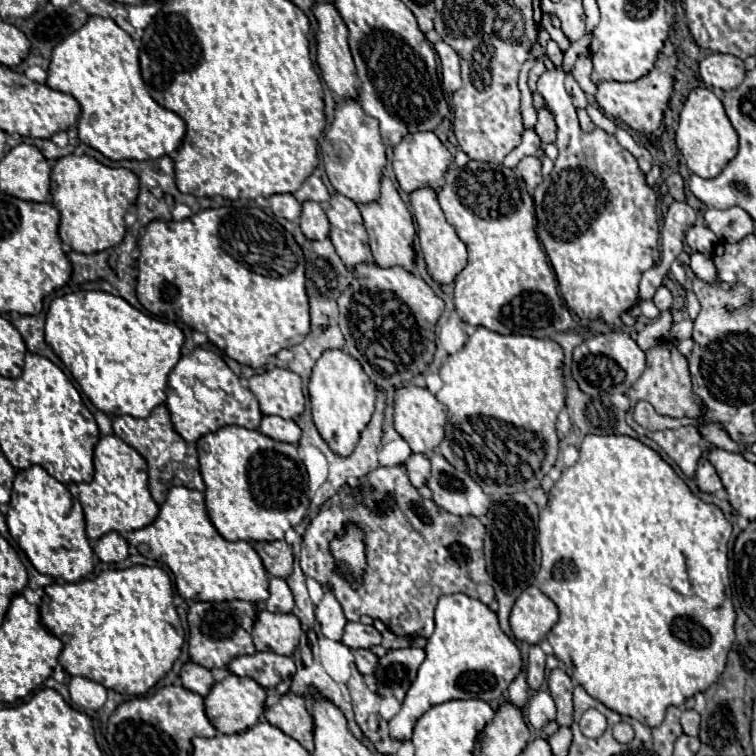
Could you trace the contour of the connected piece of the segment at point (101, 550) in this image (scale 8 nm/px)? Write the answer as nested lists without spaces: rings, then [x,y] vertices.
[[[109,532],[109,534],[105,534],[105,536],[101,536],[101,538],[97,538],[97,540],[93,542],[93,552],[95,552],[95,556],[97,556],[101,562],[107,562],[107,564],[125,560],[125,558],[129,556],[127,548],[129,548],[129,546],[127,546],[125,538],[123,538],[121,534],[117,534],[117,532]]]

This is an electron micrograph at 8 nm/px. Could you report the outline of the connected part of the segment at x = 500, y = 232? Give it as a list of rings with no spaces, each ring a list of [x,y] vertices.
[[[467,162],[463,168],[451,164],[449,170],[445,172],[445,184],[441,186],[441,190],[437,192],[437,198],[439,198],[439,204],[441,204],[441,210],[445,212],[445,218],[449,224],[455,226],[457,230],[457,236],[463,240],[463,244],[467,246],[467,252],[469,252],[469,258],[467,258],[467,266],[455,276],[455,312],[459,314],[459,318],[471,326],[485,326],[487,330],[493,330],[497,334],[525,334],[525,336],[533,336],[533,338],[551,338],[555,332],[565,332],[565,330],[571,330],[575,328],[575,322],[569,314],[569,310],[563,306],[563,300],[557,292],[557,278],[555,278],[555,272],[553,268],[549,266],[547,262],[547,254],[543,252],[541,244],[539,244],[539,238],[535,234],[535,206],[533,206],[533,198],[531,194],[527,192],[525,188],[525,182],[521,180],[521,176],[517,176],[515,170],[511,168],[505,168],[505,166],[497,166],[497,168],[491,168],[487,162]]]

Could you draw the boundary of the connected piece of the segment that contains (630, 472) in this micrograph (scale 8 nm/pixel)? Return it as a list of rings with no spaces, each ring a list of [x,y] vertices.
[[[587,434],[581,444],[581,458],[575,466],[565,468],[561,478],[549,490],[549,502],[541,510],[539,518],[539,546],[543,548],[541,570],[537,574],[537,586],[559,608],[559,620],[547,634],[554,655],[567,667],[575,668],[573,678],[589,692],[603,694],[603,704],[611,710],[619,708],[621,716],[631,716],[641,724],[655,728],[663,722],[669,706],[681,706],[685,698],[705,692],[721,676],[727,660],[727,652],[735,640],[731,638],[731,624],[735,624],[735,610],[730,597],[730,570],[728,547],[732,534],[731,524],[721,510],[713,504],[705,504],[687,488],[687,484],[673,472],[673,468],[649,446],[629,436],[593,436]]]

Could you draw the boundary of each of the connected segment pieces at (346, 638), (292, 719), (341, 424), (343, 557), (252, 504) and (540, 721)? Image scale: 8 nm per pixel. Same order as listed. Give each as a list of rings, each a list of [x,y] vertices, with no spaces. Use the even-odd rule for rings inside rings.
[[[347,622],[341,642],[349,648],[371,648],[375,644],[381,644],[381,634],[373,626],[365,626],[361,622]]]
[[[293,692],[283,694],[275,706],[265,710],[265,718],[295,738],[307,752],[313,752],[313,718],[303,696]]]
[[[325,350],[323,356],[313,366],[309,380],[309,400],[313,410],[313,422],[323,436],[323,440],[333,448],[333,452],[347,456],[353,452],[361,430],[369,424],[375,408],[375,388],[365,374],[359,360],[355,360],[345,350]]]
[[[349,524],[343,538],[335,538],[331,542],[331,552],[335,560],[339,562],[339,568],[345,576],[361,576],[365,570],[365,544],[363,544],[363,532]]]
[[[223,426],[217,432],[209,432],[197,440],[201,476],[205,482],[205,504],[207,514],[217,532],[225,540],[245,540],[245,542],[273,542],[281,540],[289,528],[295,528],[307,514],[307,504],[303,504],[307,470],[297,454],[295,444],[277,442],[257,430],[247,430],[243,426]]]
[[[545,690],[533,692],[529,704],[527,704],[527,720],[535,730],[541,730],[547,722],[555,720],[557,708],[553,704],[553,698]]]

